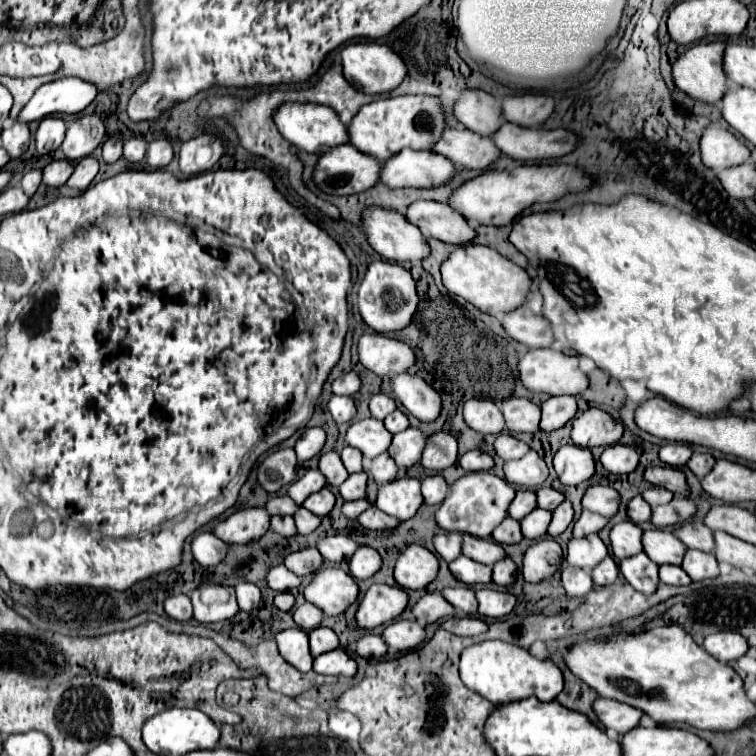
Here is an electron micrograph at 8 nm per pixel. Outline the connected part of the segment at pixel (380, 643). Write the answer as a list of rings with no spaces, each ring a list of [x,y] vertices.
[[[366,633],[366,635],[362,635],[362,637],[356,641],[356,653],[358,653],[360,657],[376,659],[376,657],[386,655],[386,651],[388,651],[388,645],[384,643],[384,639],[382,639],[380,635]]]

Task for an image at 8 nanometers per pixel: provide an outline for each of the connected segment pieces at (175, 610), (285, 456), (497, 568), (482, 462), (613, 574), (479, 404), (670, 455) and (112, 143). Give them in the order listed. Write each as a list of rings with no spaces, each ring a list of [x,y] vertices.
[[[170,595],[164,601],[164,609],[168,613],[168,617],[176,619],[176,621],[190,621],[192,619],[192,603],[188,595]]]
[[[276,449],[264,457],[258,465],[258,483],[268,491],[276,493],[280,487],[292,483],[296,477],[296,453],[294,449]]]
[[[504,557],[492,565],[492,581],[496,585],[506,587],[506,585],[512,585],[514,579],[516,579],[516,565],[510,557]]]
[[[474,449],[474,451],[466,451],[464,455],[460,455],[458,465],[464,471],[488,471],[488,469],[492,469],[494,461],[492,461],[492,457],[488,453]]]
[[[608,555],[604,561],[600,561],[600,565],[594,567],[592,571],[592,579],[594,579],[594,585],[612,585],[618,577],[618,567],[616,567],[616,561],[612,555]]]
[[[470,399],[464,403],[464,421],[478,433],[500,433],[504,431],[504,417],[494,401]]]
[[[668,443],[660,449],[660,461],[670,467],[686,465],[690,455],[692,455],[692,449],[686,443]]]
[[[108,139],[104,145],[102,145],[102,159],[106,163],[114,163],[122,157],[122,141],[120,139]]]

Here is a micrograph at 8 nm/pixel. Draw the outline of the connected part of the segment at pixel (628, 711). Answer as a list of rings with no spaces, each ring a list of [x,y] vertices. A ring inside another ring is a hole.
[[[598,697],[592,703],[592,709],[598,721],[606,729],[614,729],[618,733],[626,733],[628,729],[634,729],[642,717],[640,709],[632,709],[630,705],[624,705],[614,699],[604,699],[604,697]]]

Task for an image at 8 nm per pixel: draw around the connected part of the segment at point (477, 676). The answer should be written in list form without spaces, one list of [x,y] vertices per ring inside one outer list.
[[[482,641],[466,647],[460,657],[460,677],[468,689],[480,693],[494,705],[526,697],[552,701],[564,687],[562,673],[550,659],[538,659],[526,649],[504,641]]]

